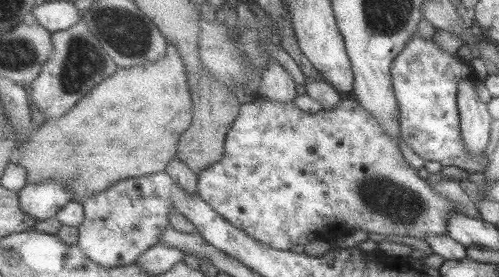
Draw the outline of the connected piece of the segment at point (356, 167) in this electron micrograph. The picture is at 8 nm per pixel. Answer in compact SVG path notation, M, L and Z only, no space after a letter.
M253 91L252 100L240 104L238 115L234 118L231 128L228 129L227 136L224 138L222 157L196 174L196 192L199 199L212 206L217 214L220 214L235 228L241 229L247 233L247 236L277 250L287 250L296 244L305 245L314 240L314 233L320 229L321 232L333 230L336 235L363 230L367 233L395 234L395 236L411 236L411 238L424 240L427 235L446 235L446 218L451 213L459 213L454 210L453 205L447 204L439 192L429 188L427 180L419 178L414 168L409 166L401 155L396 142L374 120L370 112L365 110L361 103L352 96L342 96L335 106L329 107L327 110L321 109L316 113L308 113L296 107L294 101L272 101L264 99Z

